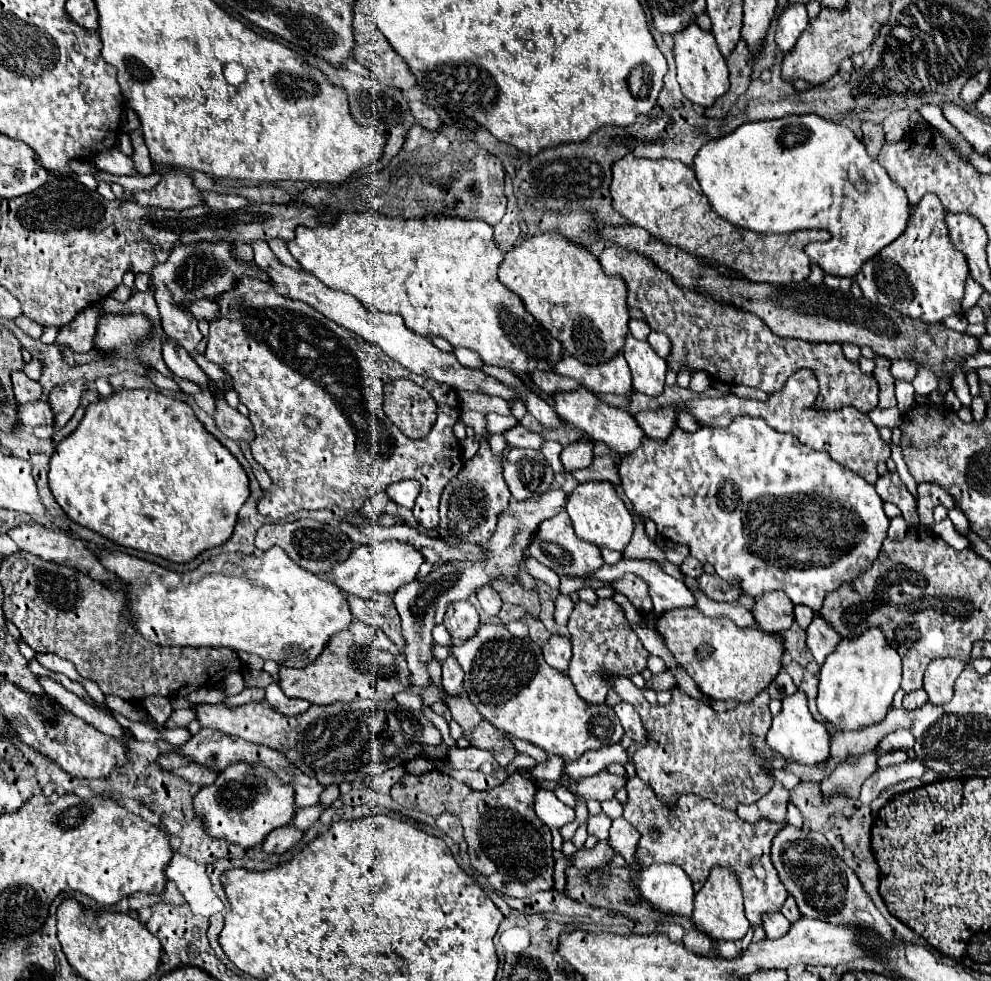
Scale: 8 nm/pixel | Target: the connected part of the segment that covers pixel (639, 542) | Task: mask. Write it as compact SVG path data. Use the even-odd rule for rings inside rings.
M638 517L638 525L632 533L632 539L630 539L630 545L624 549L622 553L622 559L656 559L656 561L666 561L666 555L664 551L654 545L654 541L650 541L644 533L644 521Z

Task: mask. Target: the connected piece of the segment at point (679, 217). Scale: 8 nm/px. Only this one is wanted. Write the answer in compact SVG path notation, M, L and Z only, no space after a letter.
M626 155L612 165L612 175L612 207L632 225L646 229L652 239L662 241L664 245L726 265L752 283L768 281L774 285L790 285L806 281L810 275L810 259L804 253L804 247L812 241L828 241L832 237L828 231L820 229L762 235L728 223L712 211L706 195L696 183L694 171L680 161L652 161Z

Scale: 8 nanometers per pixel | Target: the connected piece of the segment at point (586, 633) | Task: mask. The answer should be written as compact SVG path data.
M598 599L596 605L588 605L584 601L578 601L574 605L574 611L568 621L568 631L572 637L572 663L566 671L572 679L574 689L586 703L600 705L606 701L608 683L600 677L600 671L606 669L614 675L632 677L636 673L642 673L648 667L648 651L644 649L638 635L632 631L628 619L624 617L624 611L618 603L612 599Z

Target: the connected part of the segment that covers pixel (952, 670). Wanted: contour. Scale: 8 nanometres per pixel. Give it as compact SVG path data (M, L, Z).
M952 657L936 659L930 663L930 667L924 673L924 691L928 693L932 705L944 705L948 703L948 699L952 699L954 681L964 671L964 667L964 661Z

